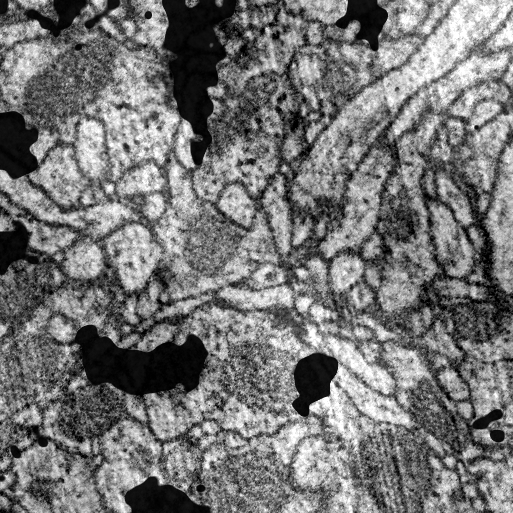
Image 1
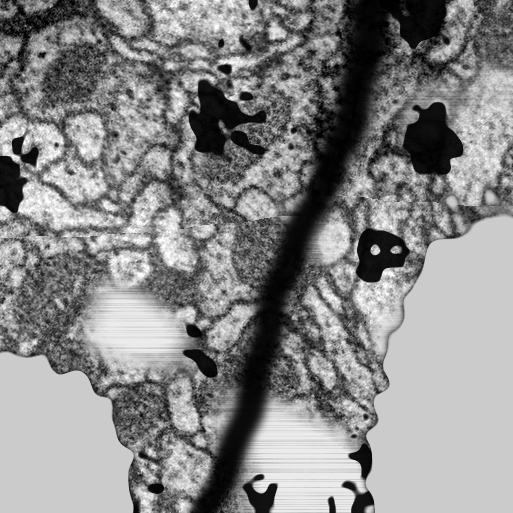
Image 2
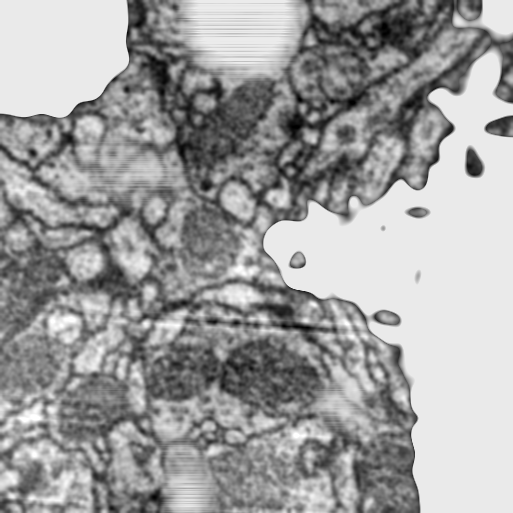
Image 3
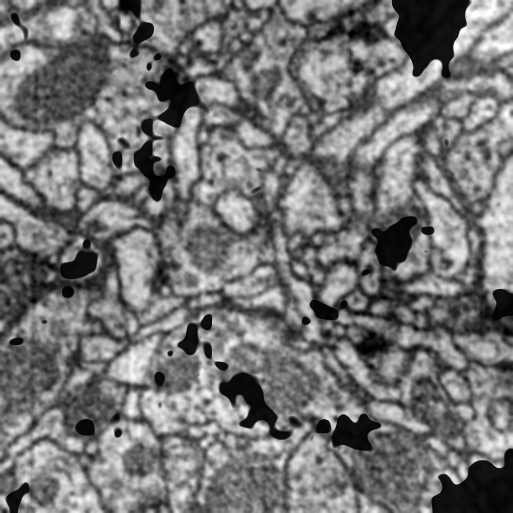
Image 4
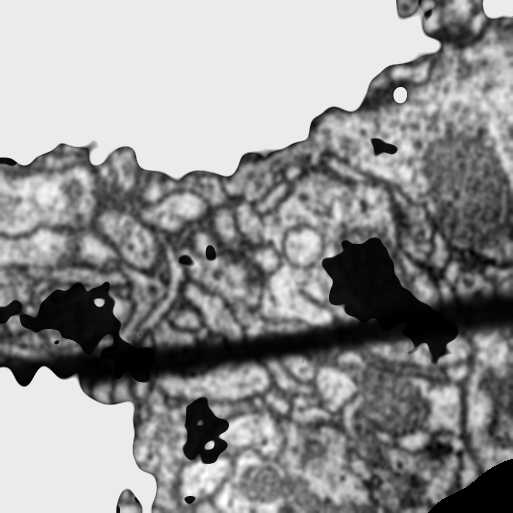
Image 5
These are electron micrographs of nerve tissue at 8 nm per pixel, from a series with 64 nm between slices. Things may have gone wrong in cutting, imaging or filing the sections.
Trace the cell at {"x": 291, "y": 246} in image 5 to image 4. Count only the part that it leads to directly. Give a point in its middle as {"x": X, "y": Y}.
{"x": 200, "y": 258}

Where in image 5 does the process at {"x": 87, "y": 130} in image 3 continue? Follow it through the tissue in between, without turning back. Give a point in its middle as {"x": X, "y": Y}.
{"x": 202, "y": 477}

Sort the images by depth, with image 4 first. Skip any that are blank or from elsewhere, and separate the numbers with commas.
4, 1, 3, 2, 5

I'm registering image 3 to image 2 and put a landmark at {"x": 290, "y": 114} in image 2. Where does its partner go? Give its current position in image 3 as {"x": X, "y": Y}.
{"x": 269, "y": 103}

